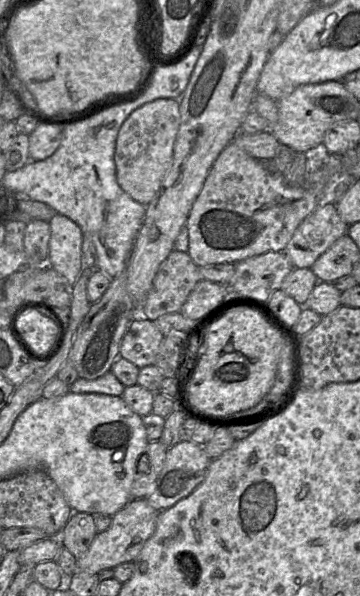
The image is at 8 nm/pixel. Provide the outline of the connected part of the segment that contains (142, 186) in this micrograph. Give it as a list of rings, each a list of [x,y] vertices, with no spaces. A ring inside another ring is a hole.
[[[160,98],[134,110],[118,132],[114,154],[117,182],[144,206],[154,199],[171,166],[180,122],[179,99]]]

